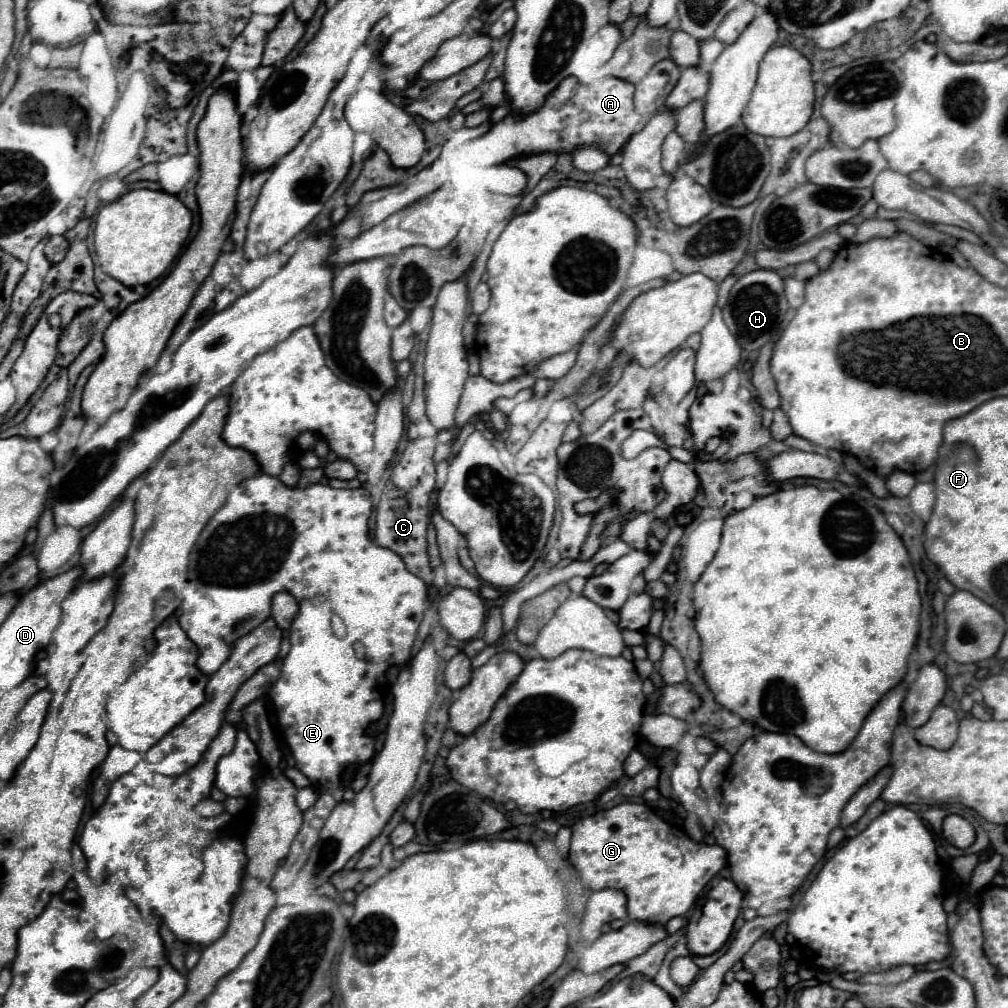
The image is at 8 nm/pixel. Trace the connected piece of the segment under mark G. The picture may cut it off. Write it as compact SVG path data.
M620 803L572 827L570 861L590 889L622 889L628 897L630 921L668 923L694 905L710 879L726 865L726 851L680 835L644 803Z

